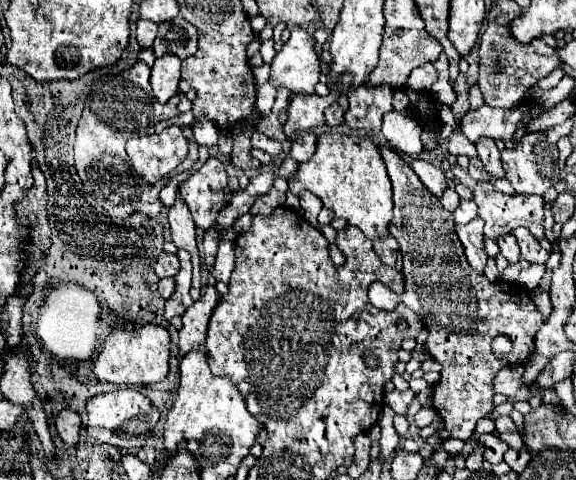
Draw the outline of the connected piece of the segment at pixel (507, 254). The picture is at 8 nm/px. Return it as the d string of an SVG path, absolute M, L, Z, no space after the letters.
M504 234L498 238L498 246L500 246L500 254L508 260L508 262L518 262L520 260L520 248L516 244L516 238L512 234Z

